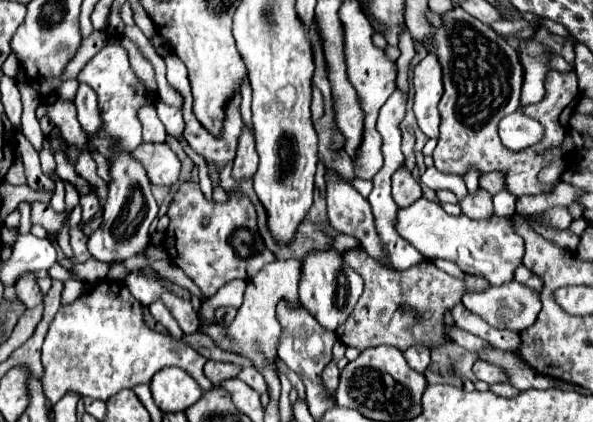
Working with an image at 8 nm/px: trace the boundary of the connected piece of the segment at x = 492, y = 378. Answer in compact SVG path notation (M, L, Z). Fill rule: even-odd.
M477 361L473 365L473 371L477 375L477 379L485 381L485 383L499 383L499 381L505 381L505 375L501 373L499 367L487 363L487 361Z

